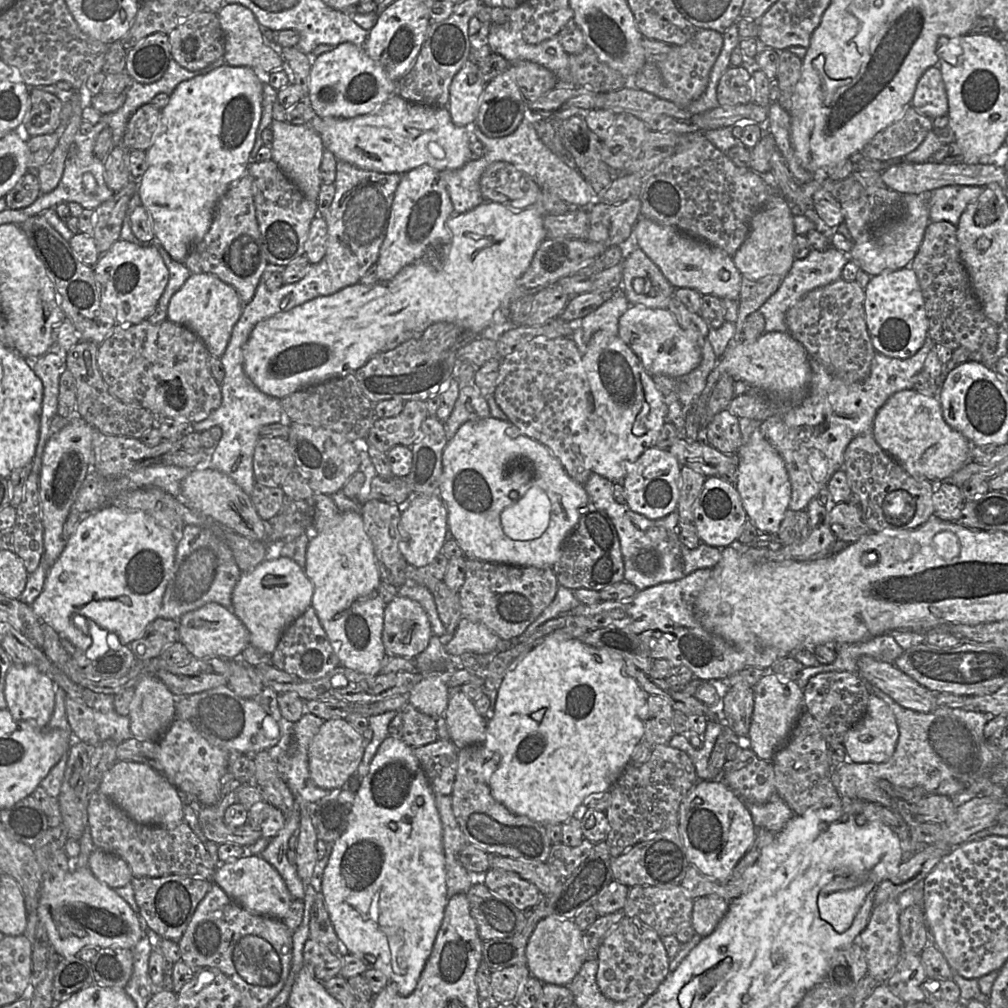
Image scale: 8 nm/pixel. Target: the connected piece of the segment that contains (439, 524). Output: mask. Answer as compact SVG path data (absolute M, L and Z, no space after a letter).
M414 495L407 509L401 513L399 522L399 549L408 564L426 567L442 553L448 530L447 509L438 495Z

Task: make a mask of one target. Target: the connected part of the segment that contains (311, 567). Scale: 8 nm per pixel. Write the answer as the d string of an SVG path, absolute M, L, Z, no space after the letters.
M340 512L309 540L304 572L314 586L311 605L338 655L340 665L362 674L379 674L387 655L382 641L386 603L379 593L382 579L372 541L360 513Z

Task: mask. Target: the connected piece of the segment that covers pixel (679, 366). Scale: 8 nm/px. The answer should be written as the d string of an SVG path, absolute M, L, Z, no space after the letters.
M631 305L619 319L618 336L637 355L651 375L680 377L694 370L702 359L697 339L681 328L667 308Z

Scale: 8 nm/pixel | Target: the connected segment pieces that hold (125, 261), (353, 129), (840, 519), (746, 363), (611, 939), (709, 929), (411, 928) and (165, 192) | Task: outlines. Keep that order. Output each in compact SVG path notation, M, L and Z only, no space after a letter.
M122 239L116 241L105 254L101 254L94 272L102 306L121 326L135 325L146 320L158 306L169 281L169 270L155 245L141 246Z
M398 94L391 96L369 114L347 119L321 118L316 115L309 125L320 135L324 148L331 151L338 160L348 162L365 170L404 174L423 164L427 164L442 172L458 169L469 160L470 127L454 124L446 107L431 107L412 103Z
M837 503L828 512L830 528L837 539L852 544L871 531L862 519L859 507Z
M763 332L753 342L742 342L735 347L729 347L728 344L722 356L718 359L717 368L721 375L727 373L735 381L744 381L747 385L763 389L768 398L801 400L806 396L811 380L809 354L805 347L789 332Z
M624 916L605 936L597 956L596 983L608 999L621 1002L638 994L650 996L669 975L669 958L661 936L637 919Z
M717 895L694 899L691 925L696 934L703 938L711 935L726 915L729 904Z
M388 735L372 758L367 775L359 781L347 827L344 833L333 843L331 855L324 869L321 892L334 930L348 953L360 958L368 968L380 970L389 981L396 983L400 995L410 995L416 988L421 972L431 954L444 916L448 896L442 843L442 824L435 804L435 793L432 791L428 779L413 754L413 748L408 746L403 740Z
M224 64L206 74L181 82L170 95L169 103L161 110L158 134L155 138L154 144L146 152L148 168L139 180L138 193L140 195L142 205L147 209L153 221L155 241L161 244L169 255L177 262L184 263L192 247L204 238L213 221L215 209L219 200L240 177L248 172L250 153L255 144L256 133L262 116L262 76L266 75L267 74L260 74L250 67L230 66L228 64Z

